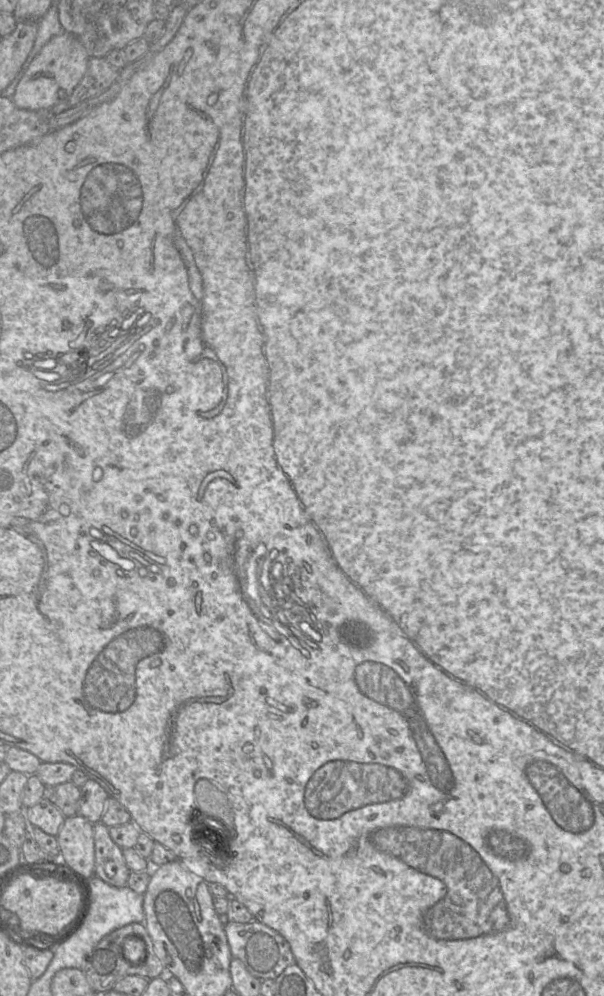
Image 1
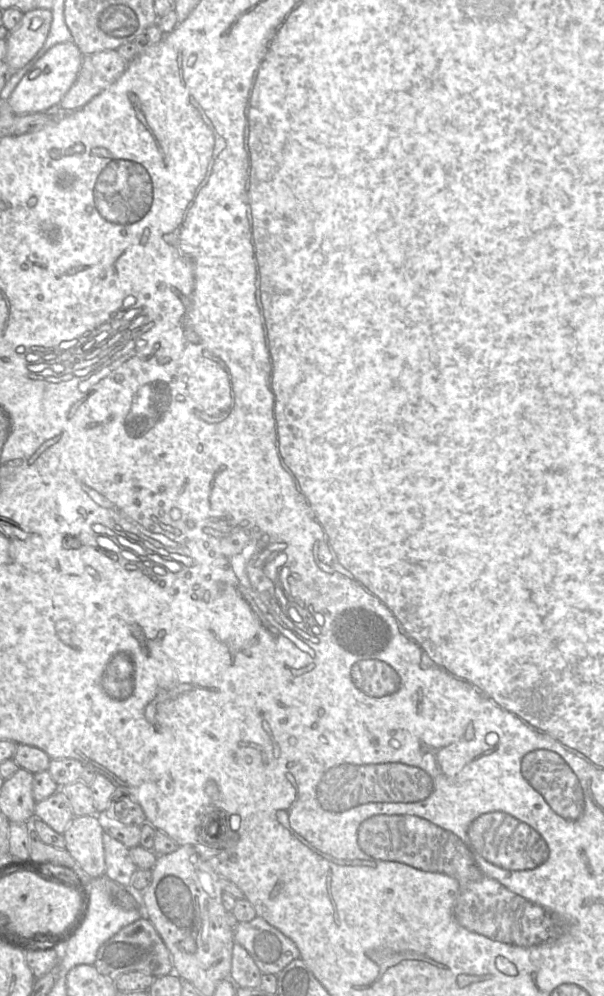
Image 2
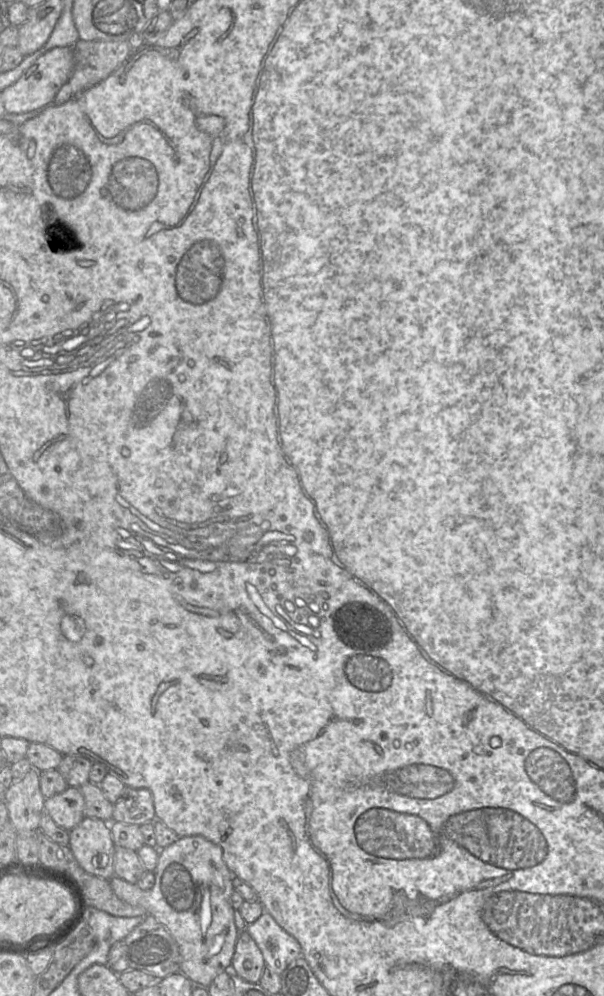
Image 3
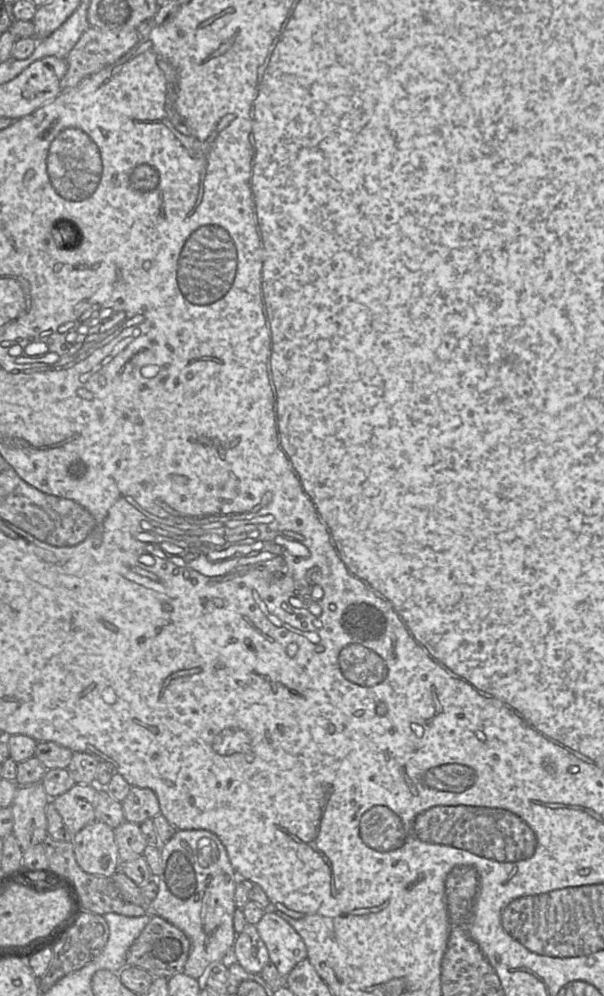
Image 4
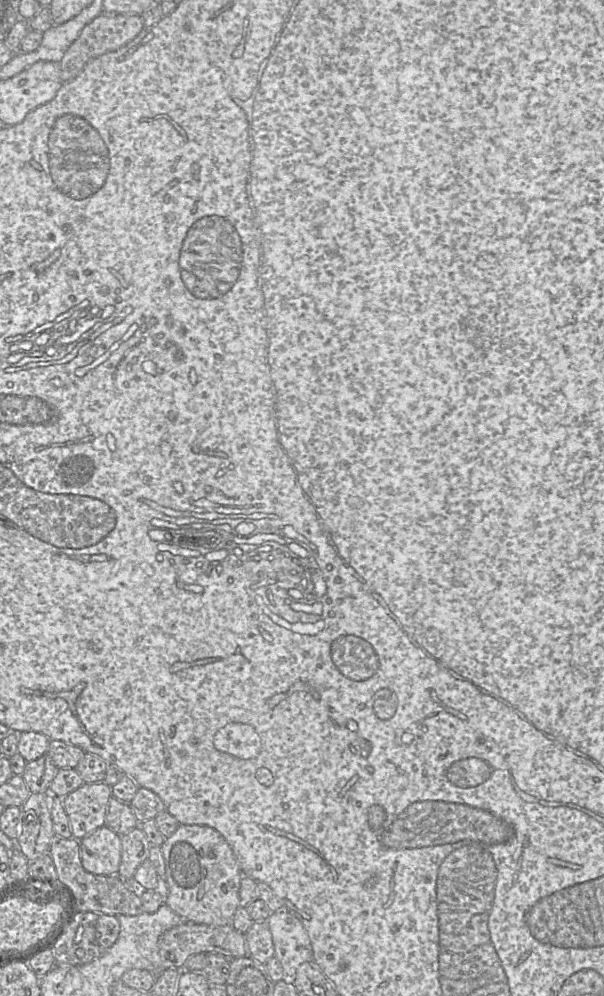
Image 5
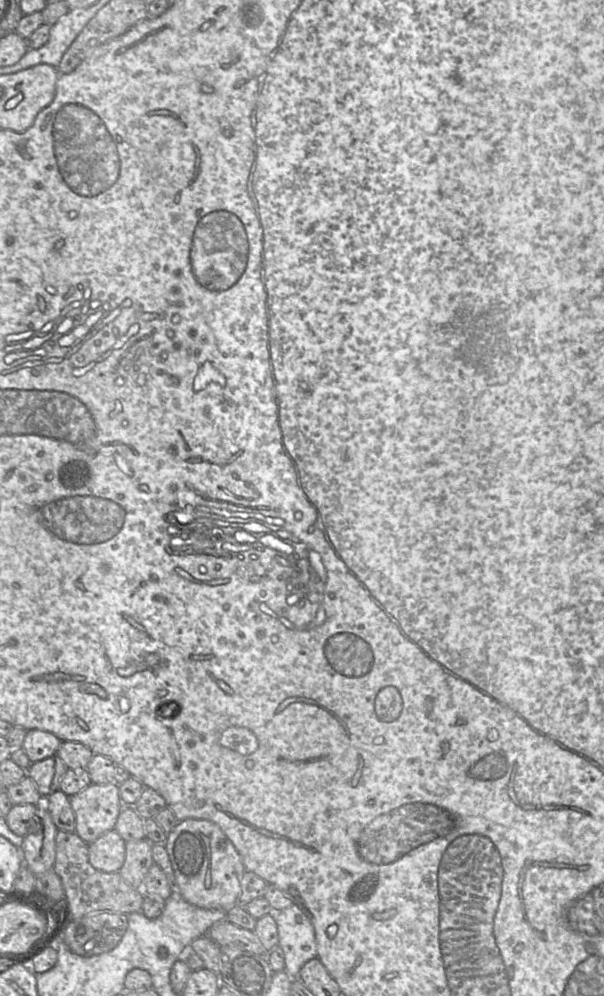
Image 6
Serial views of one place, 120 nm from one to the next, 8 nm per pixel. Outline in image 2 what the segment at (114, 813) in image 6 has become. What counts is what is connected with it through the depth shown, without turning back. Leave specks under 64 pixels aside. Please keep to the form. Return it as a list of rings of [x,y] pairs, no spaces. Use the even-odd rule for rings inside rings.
[[[58,790],[48,798],[36,802],[34,817],[41,819],[59,834],[63,834],[74,814],[69,800]]]

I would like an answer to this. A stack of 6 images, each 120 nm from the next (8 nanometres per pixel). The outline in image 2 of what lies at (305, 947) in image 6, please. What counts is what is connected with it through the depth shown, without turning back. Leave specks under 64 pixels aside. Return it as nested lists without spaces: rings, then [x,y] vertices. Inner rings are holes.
[[[259,916],[249,922],[237,923],[234,927],[234,939],[246,949],[262,974],[278,975],[289,963],[300,958],[296,944]]]

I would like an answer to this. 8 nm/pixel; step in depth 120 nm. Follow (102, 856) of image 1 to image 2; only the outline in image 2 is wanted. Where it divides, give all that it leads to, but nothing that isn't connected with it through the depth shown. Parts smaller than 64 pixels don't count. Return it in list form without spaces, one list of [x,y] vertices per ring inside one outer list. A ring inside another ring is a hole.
[[[105,830],[103,834],[105,875],[122,887],[130,887],[132,877],[138,869],[132,861],[129,849],[114,839]]]

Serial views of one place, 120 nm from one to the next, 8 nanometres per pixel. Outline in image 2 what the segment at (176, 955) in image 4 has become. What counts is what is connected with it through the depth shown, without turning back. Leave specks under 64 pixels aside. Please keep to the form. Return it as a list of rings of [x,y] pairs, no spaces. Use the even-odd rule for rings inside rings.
[[[147,917],[123,927],[103,943],[93,965],[99,973],[112,980],[129,972],[141,972],[152,977],[174,973],[172,954]]]

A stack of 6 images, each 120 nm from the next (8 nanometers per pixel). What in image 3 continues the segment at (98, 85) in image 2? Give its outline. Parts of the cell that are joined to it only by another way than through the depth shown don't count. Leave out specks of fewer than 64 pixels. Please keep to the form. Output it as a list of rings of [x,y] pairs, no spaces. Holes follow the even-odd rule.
[[[79,39],[73,46],[74,50],[74,69],[69,80],[58,91],[53,105],[61,105],[80,93],[99,84],[113,72],[115,72],[131,55],[128,40],[122,41],[86,41]]]

